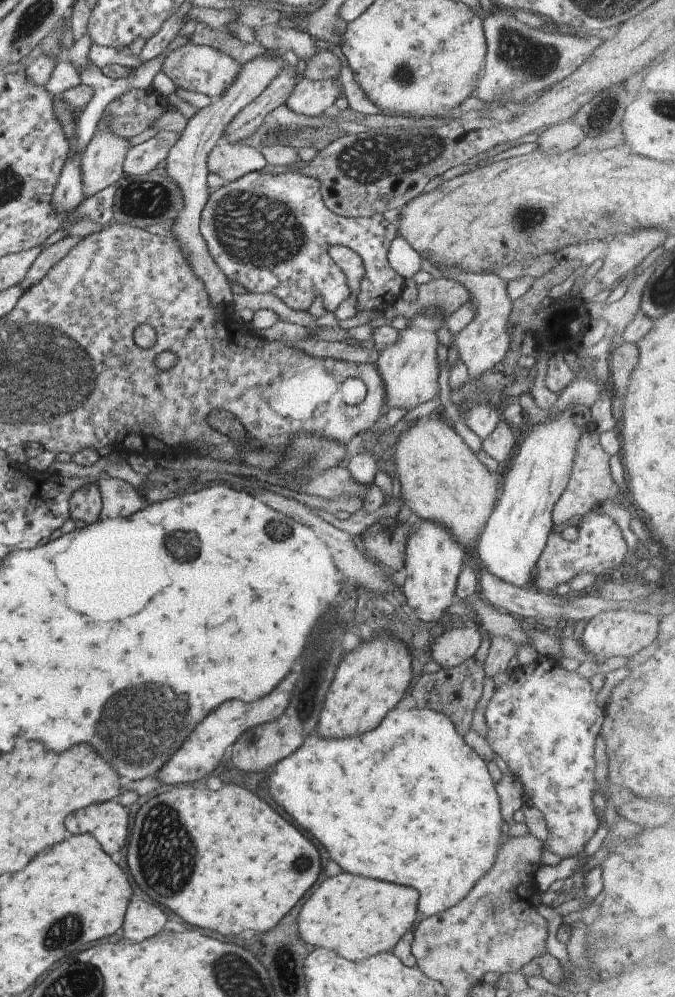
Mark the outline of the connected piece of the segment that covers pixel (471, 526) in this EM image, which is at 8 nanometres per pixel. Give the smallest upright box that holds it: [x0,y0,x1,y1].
[392,418,499,546]

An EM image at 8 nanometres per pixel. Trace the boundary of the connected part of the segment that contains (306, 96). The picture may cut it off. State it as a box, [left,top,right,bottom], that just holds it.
[284,79,339,116]

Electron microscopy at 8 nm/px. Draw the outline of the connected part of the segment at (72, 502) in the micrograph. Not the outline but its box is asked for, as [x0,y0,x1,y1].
[68,481,102,523]

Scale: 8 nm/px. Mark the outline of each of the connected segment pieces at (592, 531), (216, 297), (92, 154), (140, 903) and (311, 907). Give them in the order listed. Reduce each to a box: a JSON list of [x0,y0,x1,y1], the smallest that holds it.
[[531,512,628,592],[164,51,284,311],[78,116,127,198],[121,898,167,942],[297,874,418,962]]

